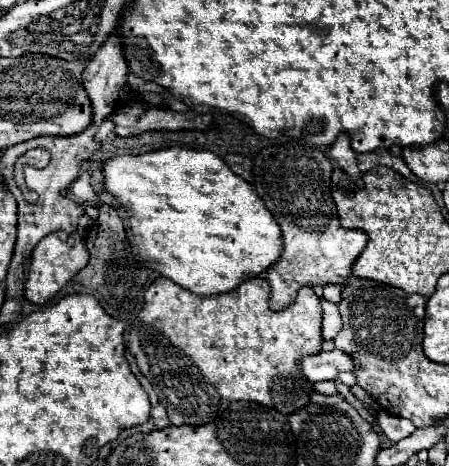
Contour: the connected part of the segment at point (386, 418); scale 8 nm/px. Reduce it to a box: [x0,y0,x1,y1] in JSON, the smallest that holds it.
[377,411,415,441]

